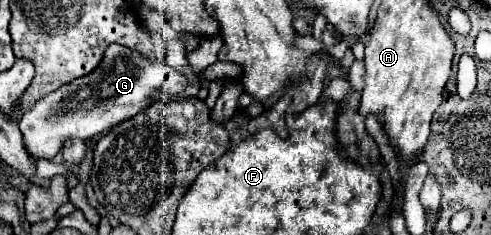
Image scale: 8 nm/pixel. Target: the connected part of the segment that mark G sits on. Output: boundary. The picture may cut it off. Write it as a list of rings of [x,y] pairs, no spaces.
[[[110,45],[100,61],[100,65],[72,83],[62,85],[60,89],[48,93],[40,101],[36,101],[20,119],[20,131],[24,135],[24,145],[28,145],[28,153],[44,159],[52,159],[60,153],[64,141],[68,139],[66,131],[42,127],[36,129],[36,123],[102,123],[102,133],[116,127],[118,123],[142,113],[150,101],[156,97],[158,89],[166,91],[176,85],[176,91],[182,93],[186,87],[186,77],[158,61],[140,57],[138,51],[132,51],[122,45]]]

